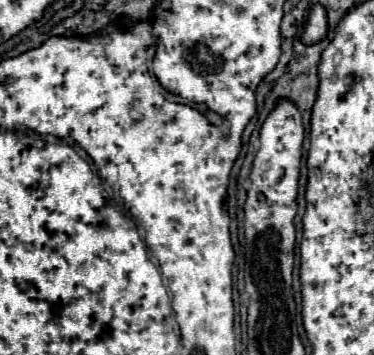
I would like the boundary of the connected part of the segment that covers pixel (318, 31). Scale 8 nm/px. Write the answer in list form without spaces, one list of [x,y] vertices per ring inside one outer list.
[[[314,4],[306,22],[306,28],[302,32],[302,42],[304,44],[314,44],[318,40],[322,40],[322,36],[326,34],[326,10],[320,4]]]

